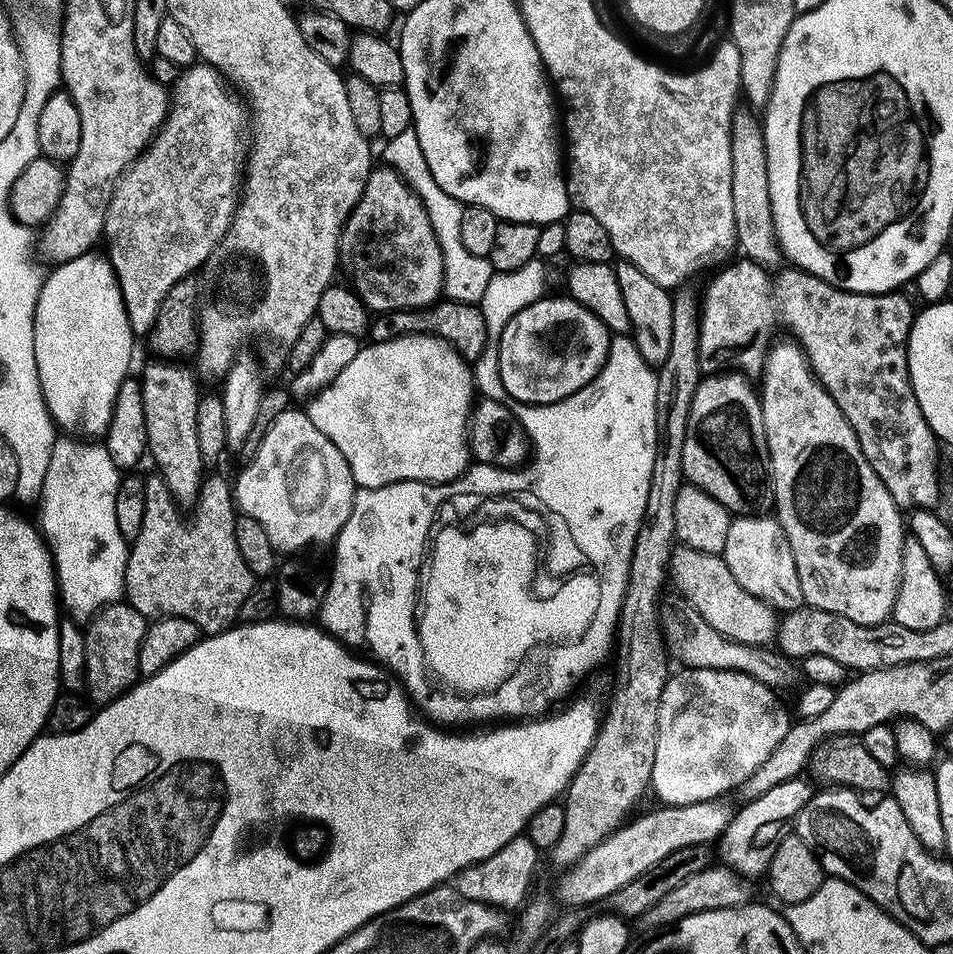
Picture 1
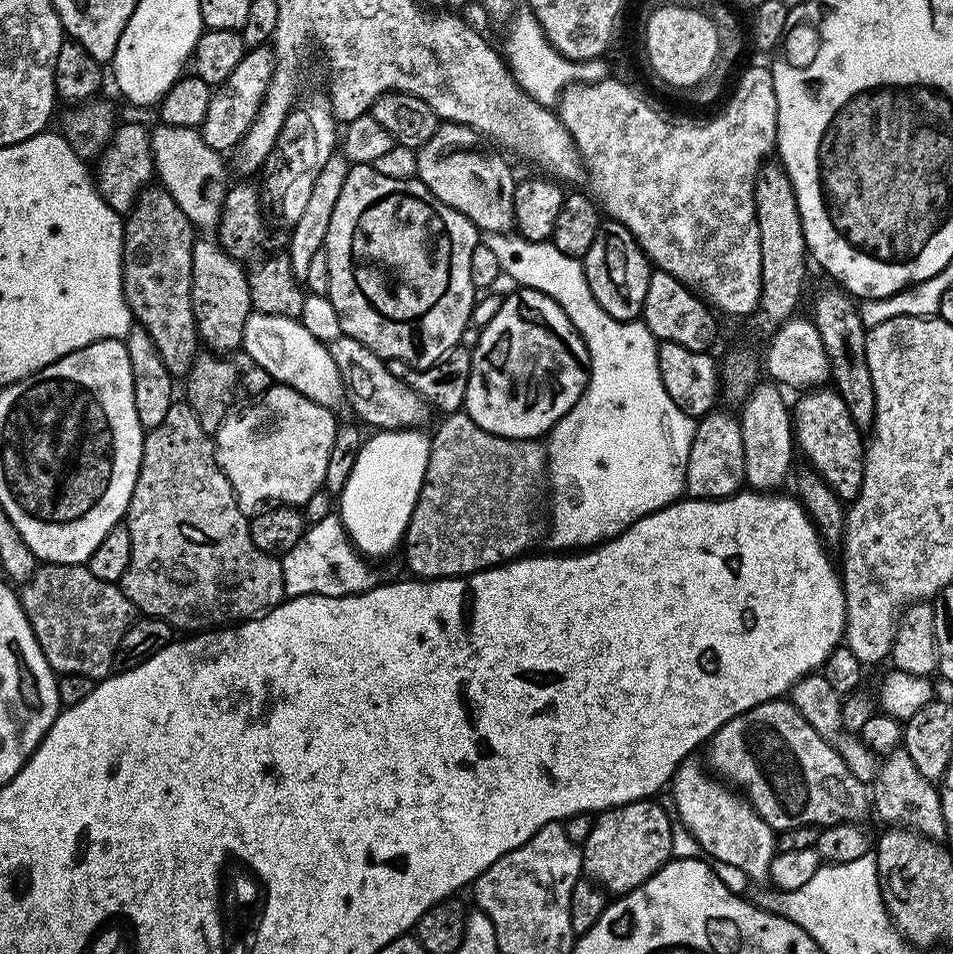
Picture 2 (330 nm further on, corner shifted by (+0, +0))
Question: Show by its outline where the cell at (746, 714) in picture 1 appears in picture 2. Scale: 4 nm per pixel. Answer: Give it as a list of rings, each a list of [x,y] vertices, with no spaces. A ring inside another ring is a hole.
[[[692,758],[685,760],[670,781],[670,793],[677,806],[675,815],[679,823],[697,840],[704,856],[711,858],[717,865],[737,868],[752,880],[767,881],[771,862],[778,853],[777,833],[752,809],[752,805],[739,791],[713,778],[703,763],[695,764],[694,761]]]

